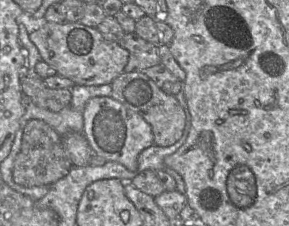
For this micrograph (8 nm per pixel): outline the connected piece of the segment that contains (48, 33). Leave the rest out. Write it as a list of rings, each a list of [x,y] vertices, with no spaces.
[[[47,22],[29,36],[41,59],[54,68],[58,75],[70,79],[76,85],[110,85],[124,72],[129,58],[129,52],[117,42],[105,38],[97,28],[79,22]]]

